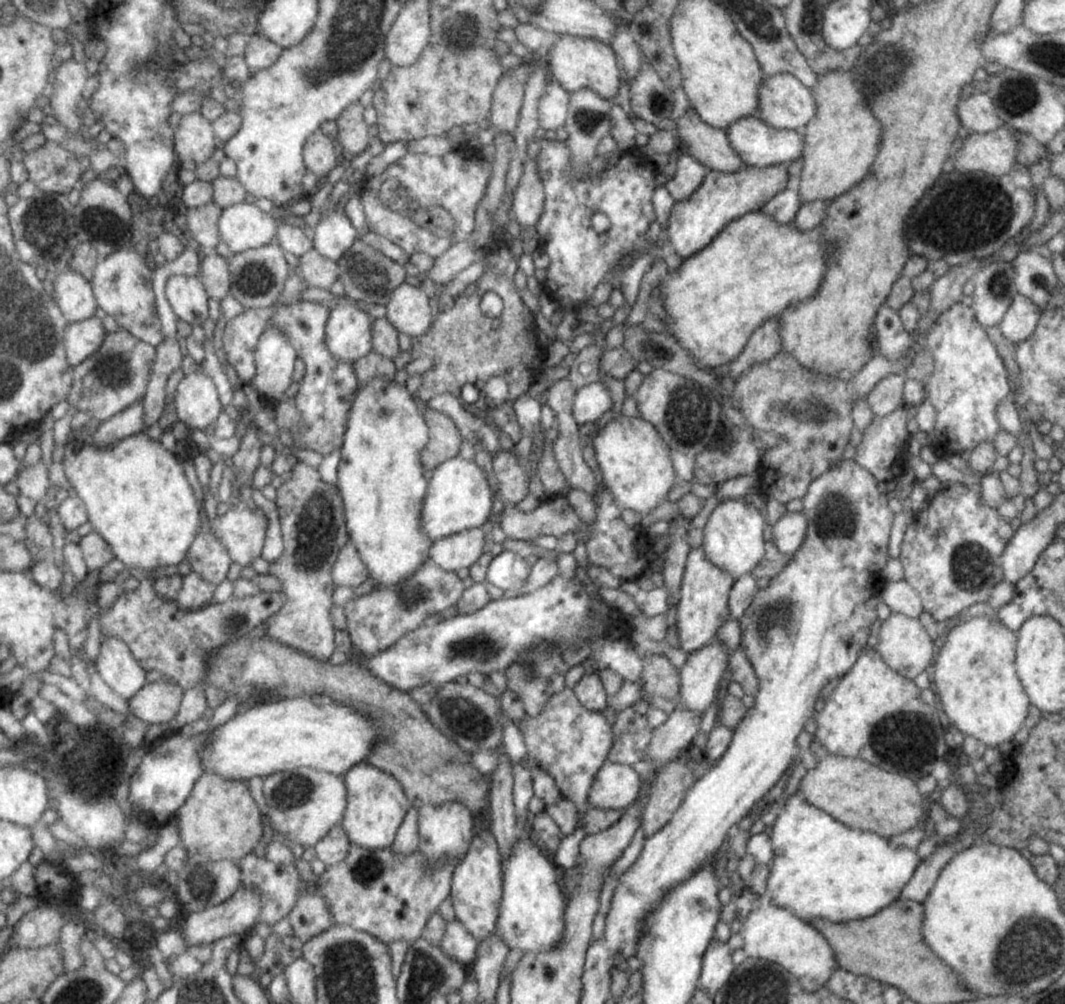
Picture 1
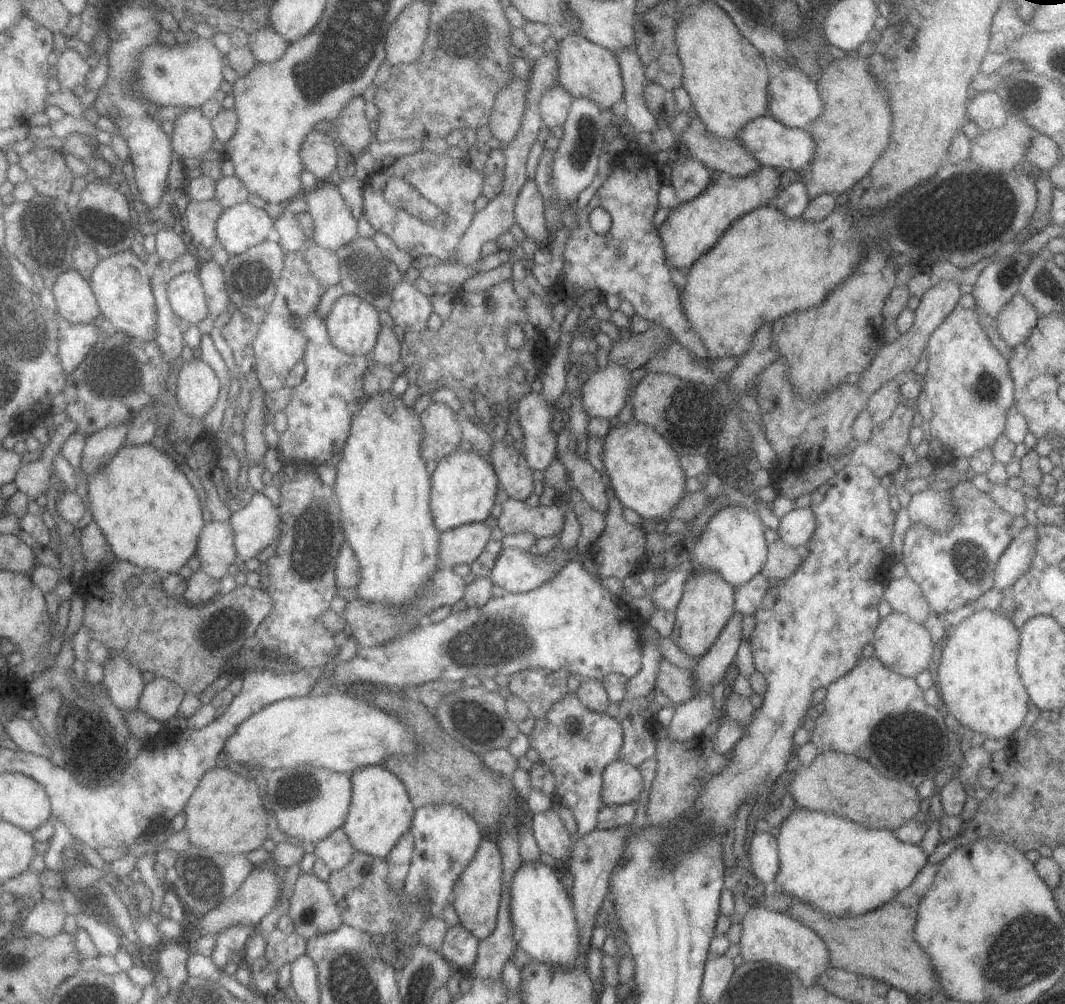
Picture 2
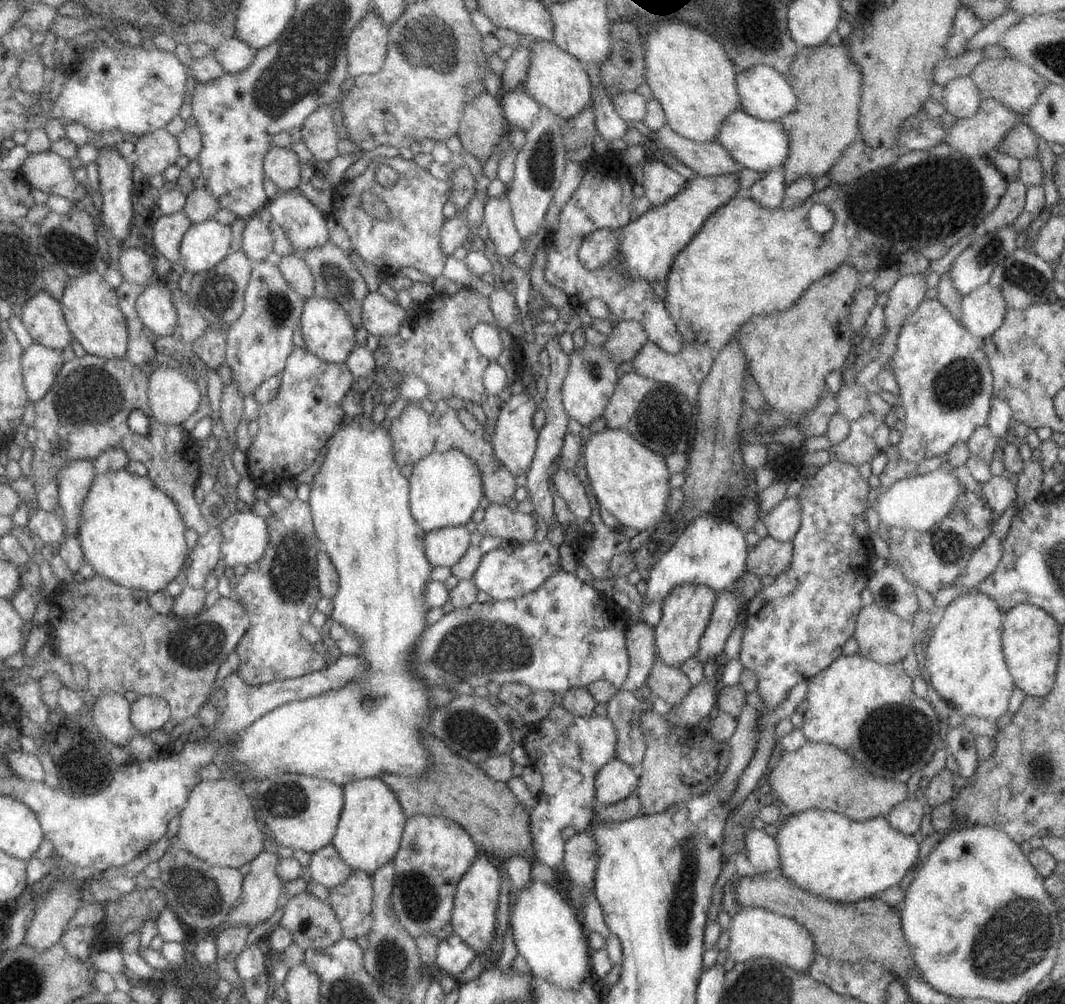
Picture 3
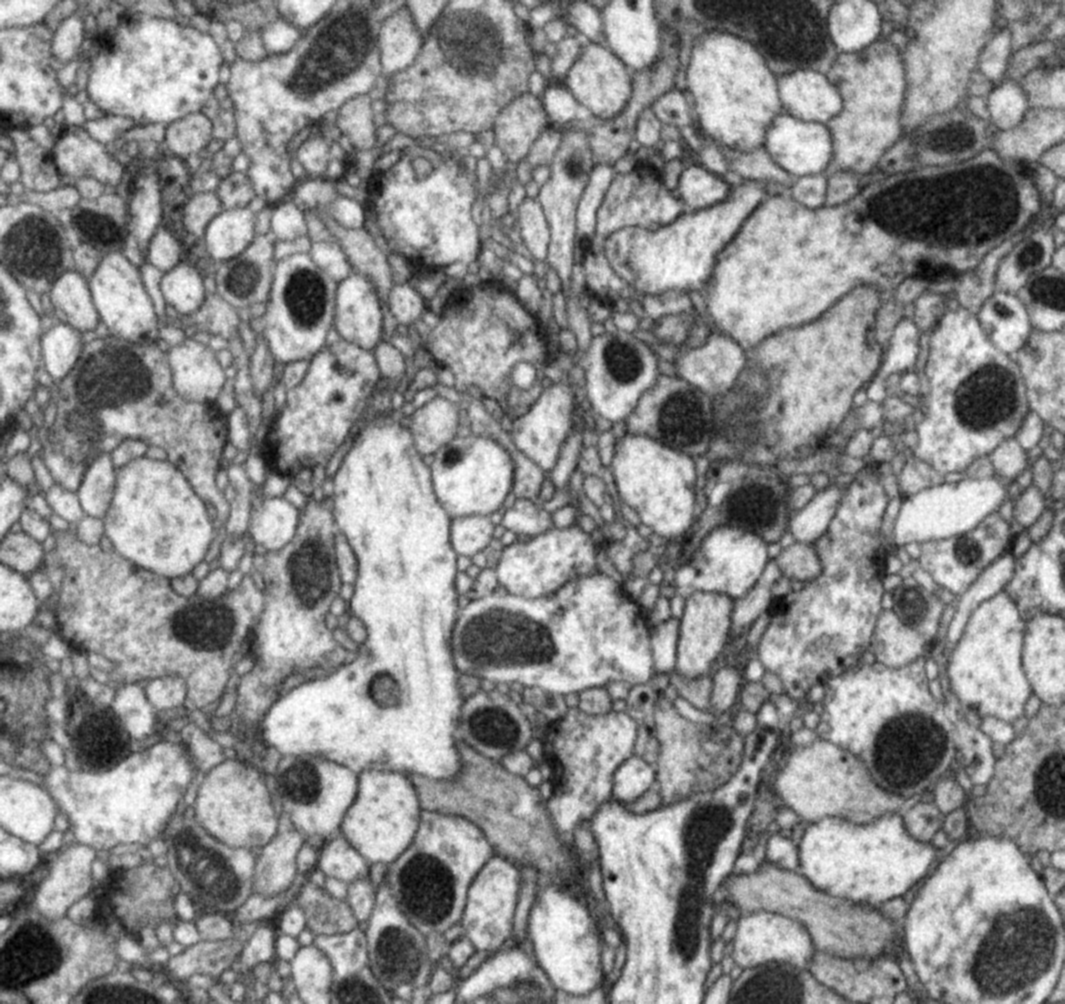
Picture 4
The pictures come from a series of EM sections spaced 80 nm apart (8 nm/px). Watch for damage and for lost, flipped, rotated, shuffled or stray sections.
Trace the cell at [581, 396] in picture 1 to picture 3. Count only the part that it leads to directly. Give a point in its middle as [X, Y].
[587, 387]

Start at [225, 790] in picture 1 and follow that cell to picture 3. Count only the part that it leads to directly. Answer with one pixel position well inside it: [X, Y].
[220, 824]

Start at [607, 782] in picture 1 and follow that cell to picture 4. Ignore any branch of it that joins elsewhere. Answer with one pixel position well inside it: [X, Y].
[635, 776]

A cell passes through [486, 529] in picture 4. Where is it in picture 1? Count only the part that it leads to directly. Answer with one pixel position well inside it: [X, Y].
[455, 552]

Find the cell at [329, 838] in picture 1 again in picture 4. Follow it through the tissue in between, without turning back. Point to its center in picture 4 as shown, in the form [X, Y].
[337, 859]

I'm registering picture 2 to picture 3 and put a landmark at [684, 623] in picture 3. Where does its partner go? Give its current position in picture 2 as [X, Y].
[702, 624]

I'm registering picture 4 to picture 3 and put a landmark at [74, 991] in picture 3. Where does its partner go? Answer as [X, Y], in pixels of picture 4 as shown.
[79, 970]

